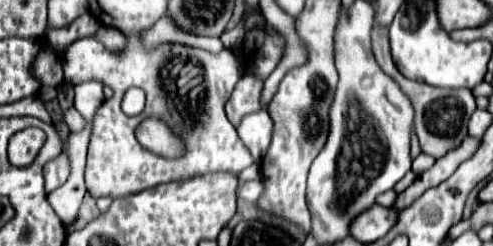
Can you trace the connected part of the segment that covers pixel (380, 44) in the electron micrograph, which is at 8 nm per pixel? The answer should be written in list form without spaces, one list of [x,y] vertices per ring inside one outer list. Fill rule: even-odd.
[[[376,28],[372,32],[372,50],[374,50],[378,66],[400,86],[400,90],[410,98],[410,102],[414,106],[414,132],[416,132],[416,136],[420,140],[422,152],[430,154],[434,158],[442,158],[444,154],[448,154],[450,150],[460,146],[460,142],[468,136],[468,118],[476,110],[476,102],[474,102],[472,92],[466,90],[466,88],[460,88],[460,90],[432,88],[432,86],[428,86],[424,82],[416,82],[416,80],[404,78],[398,72],[396,64],[392,62],[392,54],[390,54],[386,32],[380,34],[380,30],[376,30]]]

